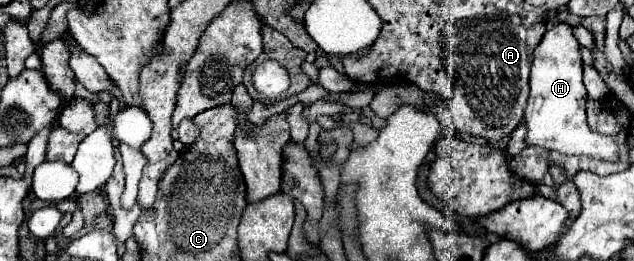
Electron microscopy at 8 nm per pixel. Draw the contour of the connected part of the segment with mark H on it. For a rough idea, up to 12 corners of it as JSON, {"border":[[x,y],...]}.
{"border":[[559,22],[535,48],[527,144],[617,160],[587,126],[581,44]]}

